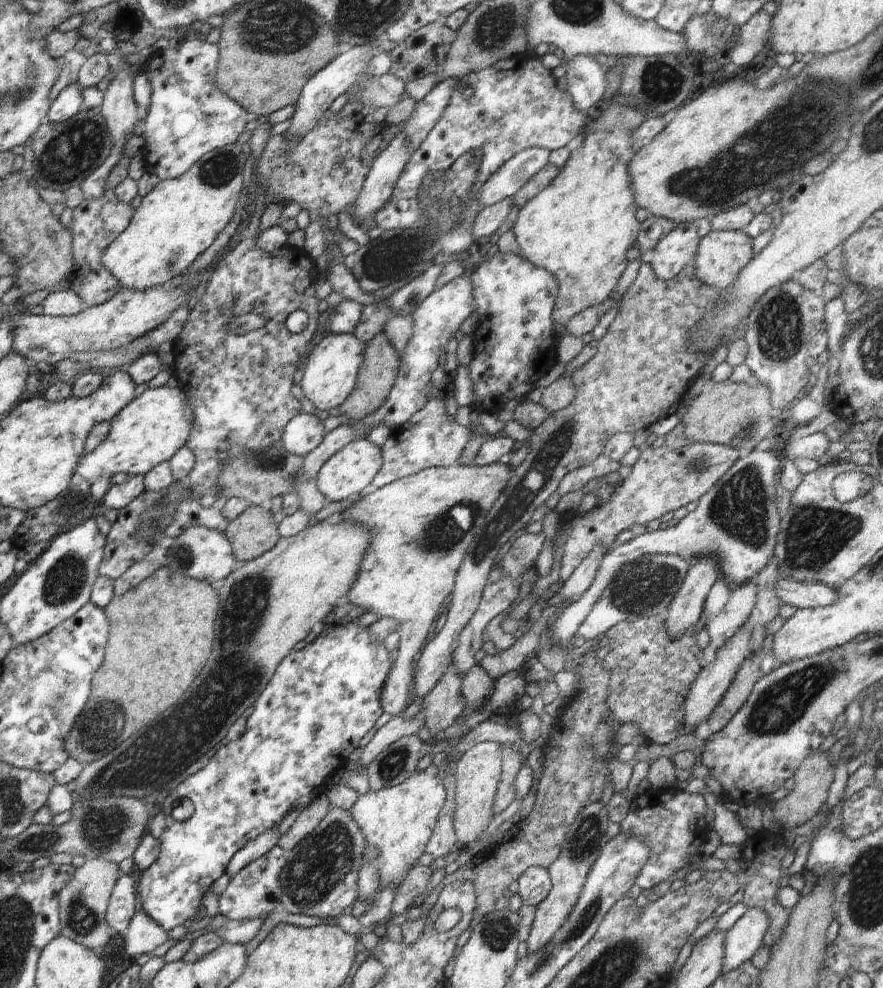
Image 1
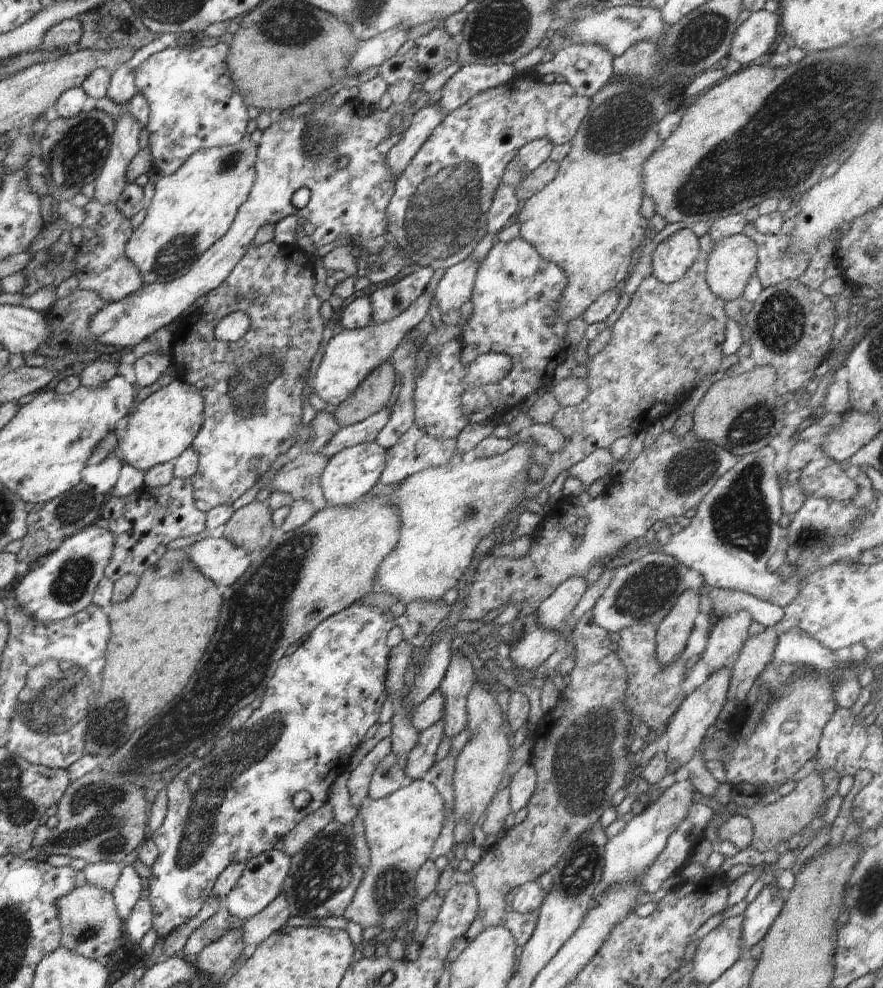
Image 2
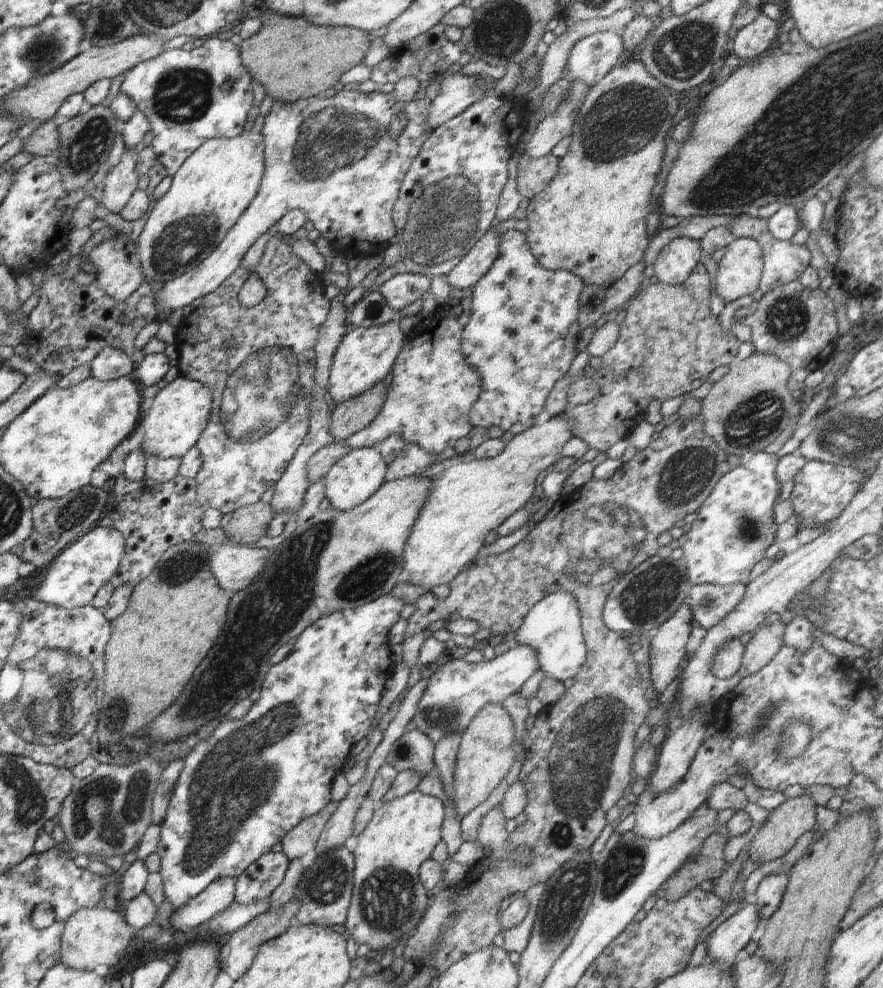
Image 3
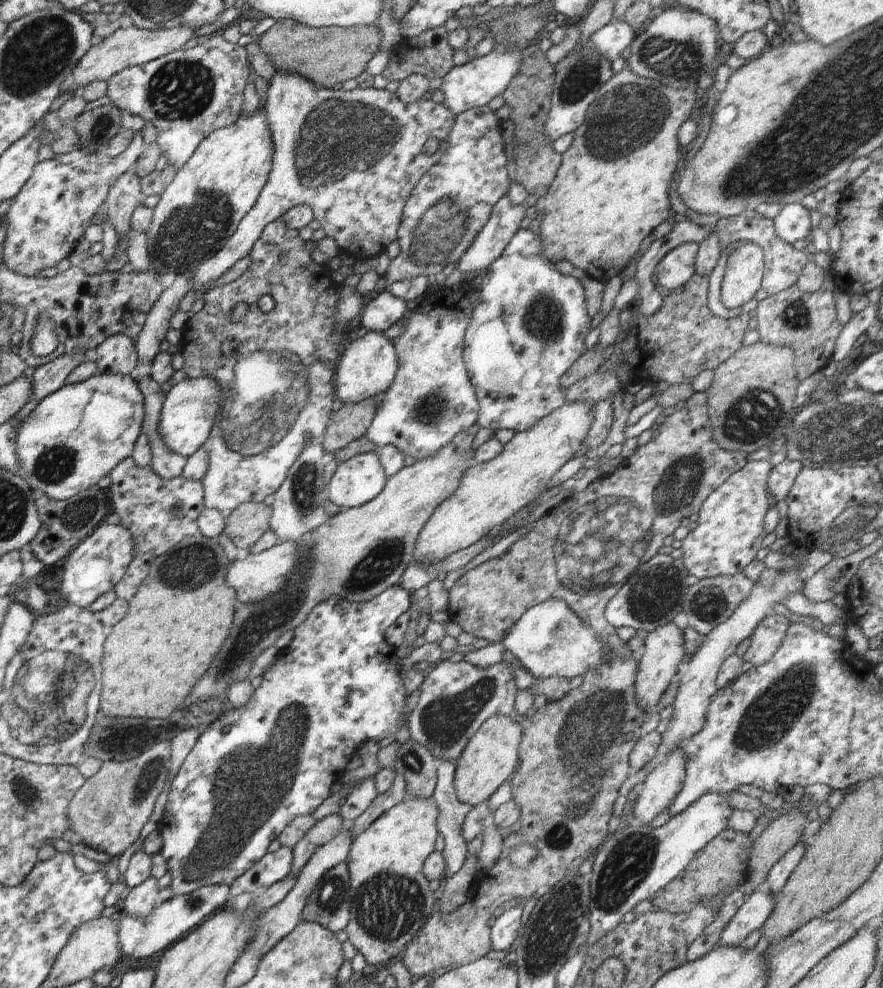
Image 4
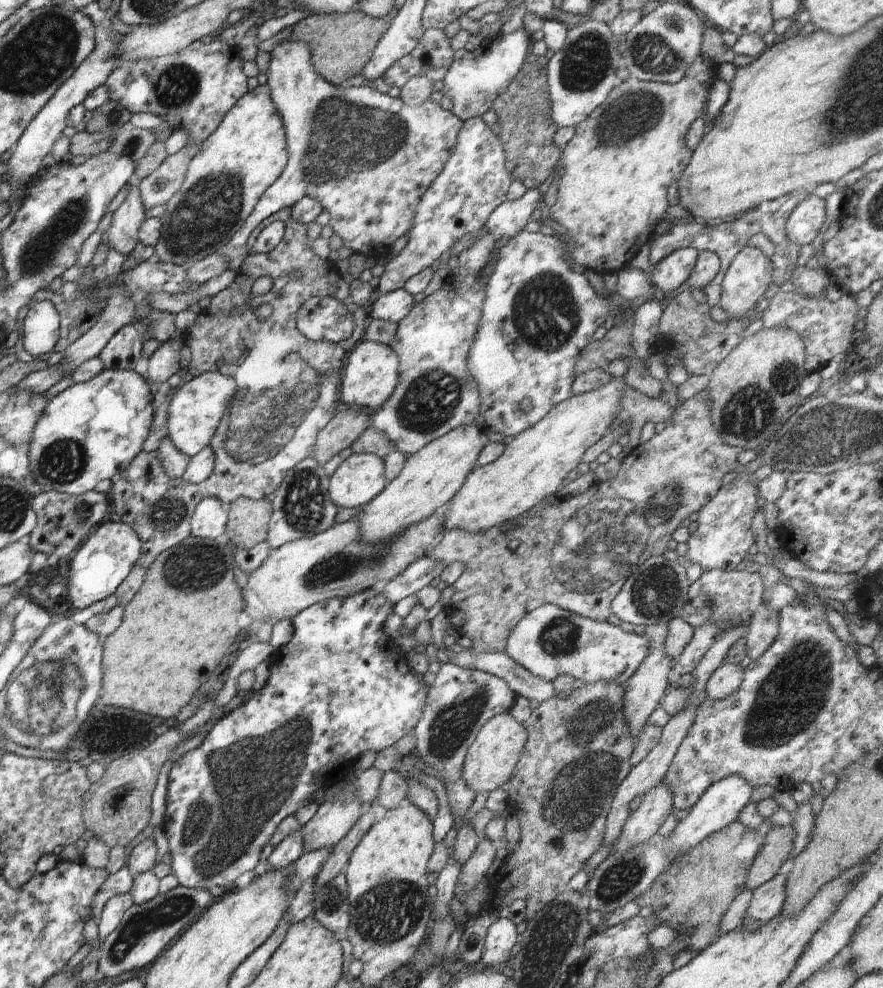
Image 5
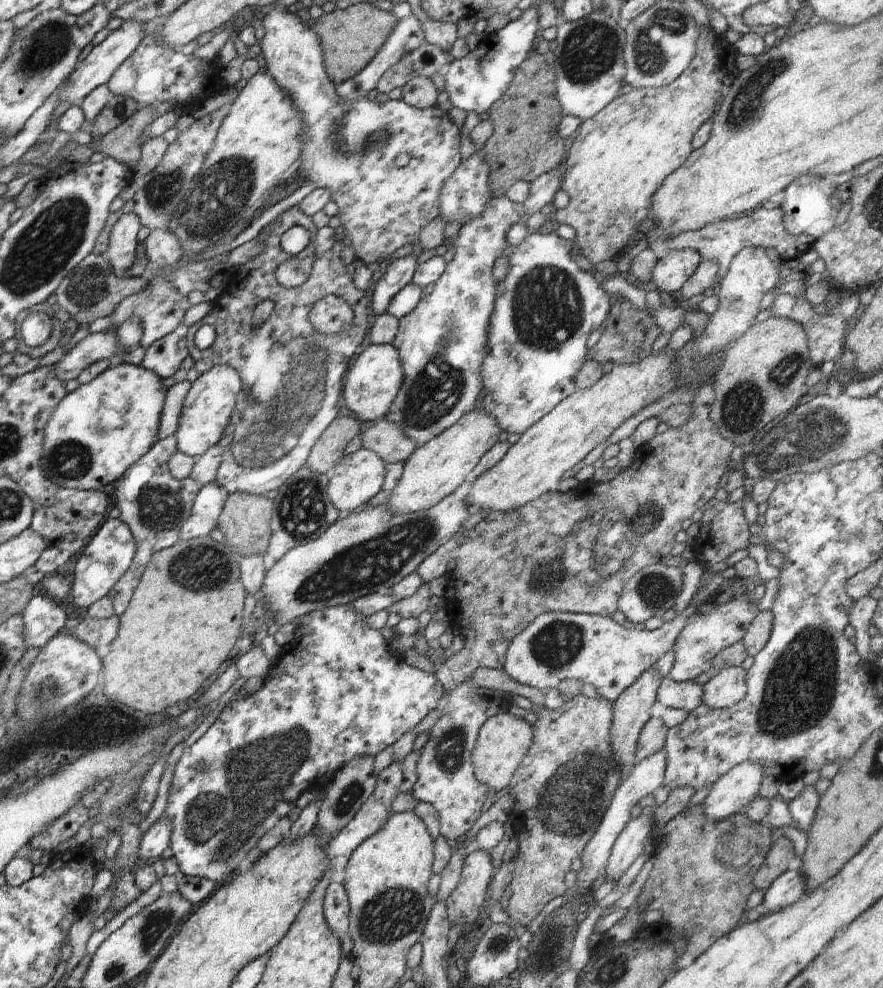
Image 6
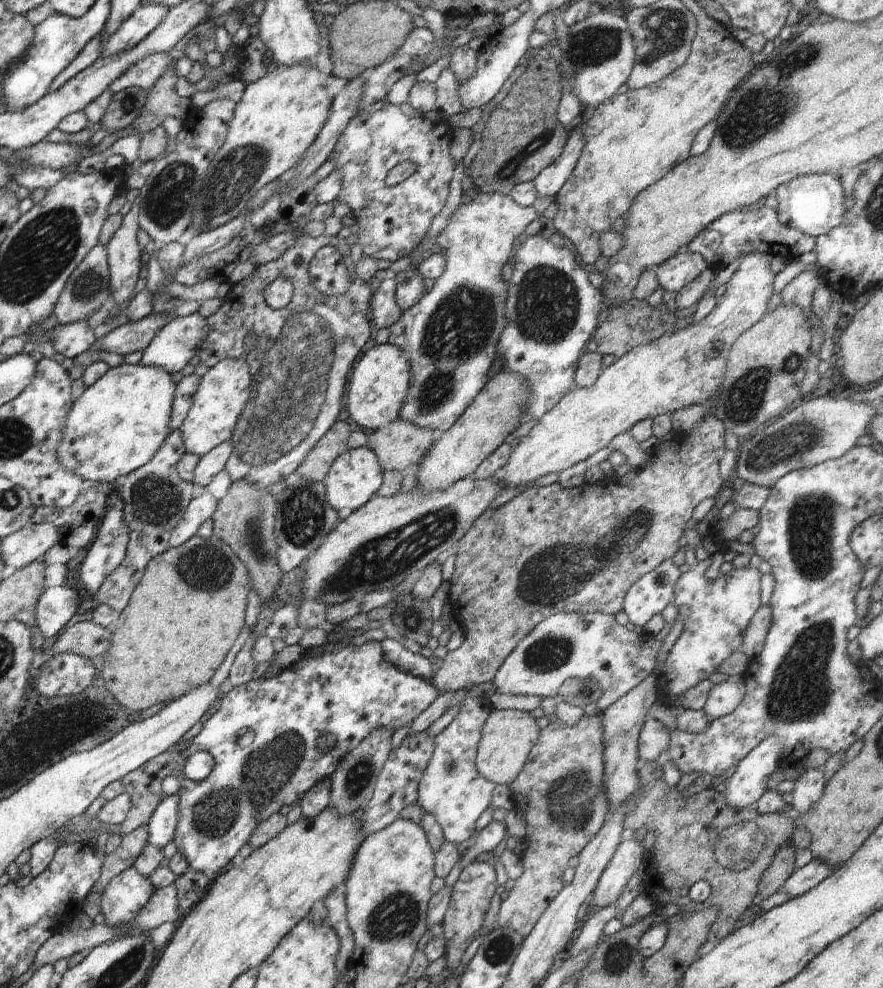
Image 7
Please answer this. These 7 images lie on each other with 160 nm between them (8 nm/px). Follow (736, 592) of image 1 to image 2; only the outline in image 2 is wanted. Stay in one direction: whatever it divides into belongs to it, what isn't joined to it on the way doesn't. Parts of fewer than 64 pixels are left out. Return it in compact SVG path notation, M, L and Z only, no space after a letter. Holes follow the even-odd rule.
M740 611L730 617L720 616L710 629L708 644L701 654L708 665L709 676L728 666L727 660L742 650L752 624L749 612Z

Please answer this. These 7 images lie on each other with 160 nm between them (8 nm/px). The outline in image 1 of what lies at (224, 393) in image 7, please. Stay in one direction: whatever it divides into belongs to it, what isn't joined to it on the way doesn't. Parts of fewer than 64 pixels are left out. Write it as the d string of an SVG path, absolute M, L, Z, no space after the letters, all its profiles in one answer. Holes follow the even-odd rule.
M179 386L149 387L112 418L106 440L81 457L75 468L76 480L87 480L92 484L97 478L108 480L118 472L143 477L155 466L169 461L185 446L195 424L194 417Z

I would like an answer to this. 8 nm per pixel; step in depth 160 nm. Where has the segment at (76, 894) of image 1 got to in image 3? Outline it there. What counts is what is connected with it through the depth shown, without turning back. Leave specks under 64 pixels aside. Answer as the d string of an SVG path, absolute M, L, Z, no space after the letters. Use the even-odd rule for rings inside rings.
M104 906L80 909L65 924L61 936L61 959L65 967L77 971L94 971L96 966L116 966L126 952L130 940L138 936L119 910L107 909Z

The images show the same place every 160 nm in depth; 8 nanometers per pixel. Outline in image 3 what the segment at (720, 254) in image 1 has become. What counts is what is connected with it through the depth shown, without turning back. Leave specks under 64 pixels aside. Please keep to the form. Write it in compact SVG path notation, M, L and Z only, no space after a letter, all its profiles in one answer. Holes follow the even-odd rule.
M749 238L733 239L716 267L715 291L725 304L740 296L752 295L758 289L762 274L763 254L760 245Z

